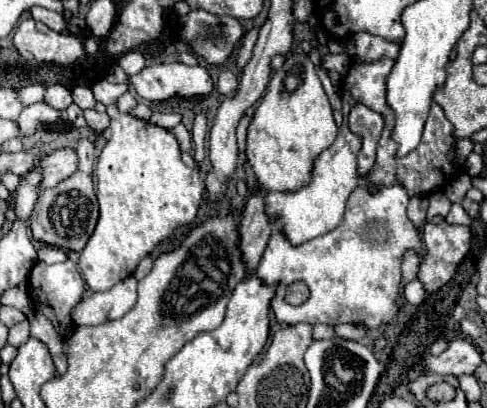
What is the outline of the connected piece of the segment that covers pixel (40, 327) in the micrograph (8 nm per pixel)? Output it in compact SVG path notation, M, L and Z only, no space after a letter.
M33 310L31 316L27 316L27 318L29 318L29 324L31 324L31 336L41 340L49 348L53 362L57 366L57 374L63 374L67 370L67 358L63 354L63 342L61 342L59 332L53 328L51 320L37 310Z

